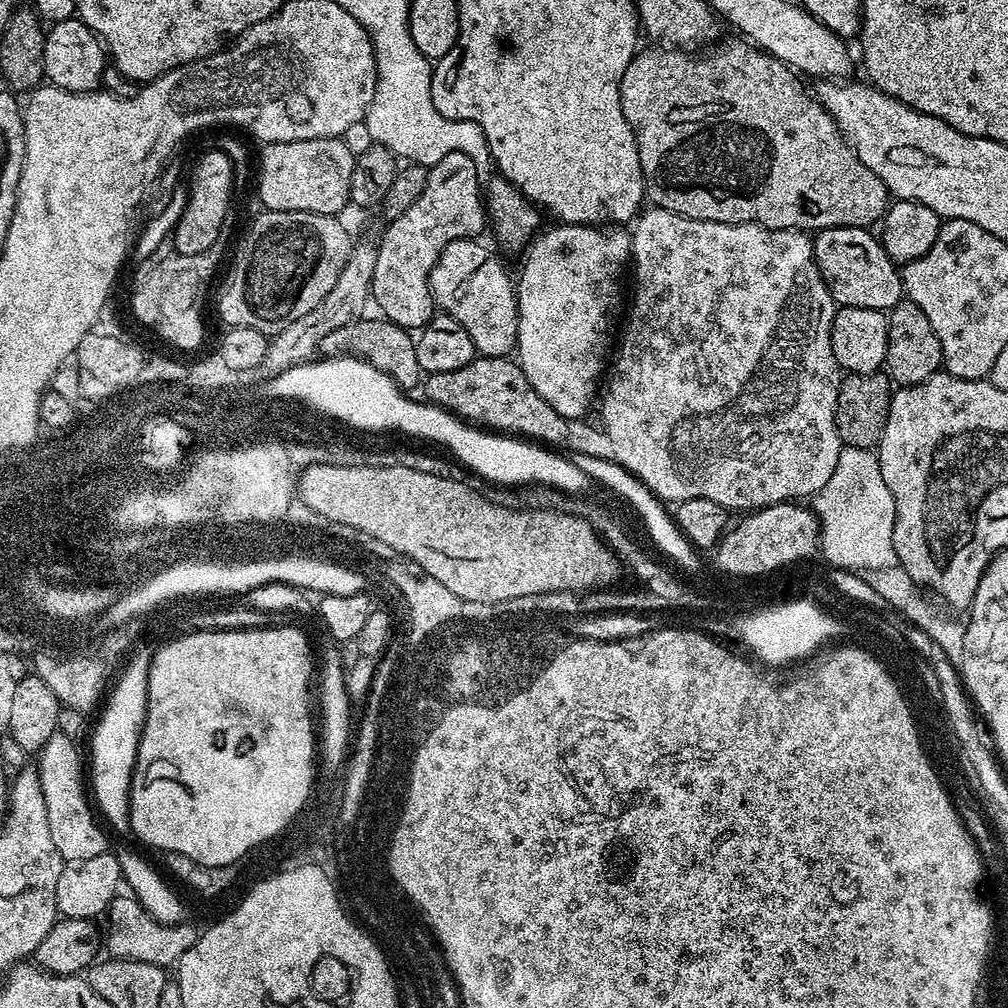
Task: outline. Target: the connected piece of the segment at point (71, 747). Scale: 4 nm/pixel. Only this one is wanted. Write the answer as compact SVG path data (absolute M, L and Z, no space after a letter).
M56 731L38 752L38 771L42 782L42 794L46 794L46 815L50 817L50 835L54 838L54 846L58 846L58 854L62 854L66 862L94 858L94 854L102 854L110 848L107 838L104 837L105 829L96 825L97 817L86 791L86 764L85 761L84 764L80 761L80 752L76 745L78 744L75 739Z

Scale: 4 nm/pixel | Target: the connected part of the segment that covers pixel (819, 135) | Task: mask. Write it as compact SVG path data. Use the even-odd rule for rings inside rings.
M735 38L736 40L728 40L725 44L720 44L717 48L709 50L705 56L691 56L691 51L681 50L676 46L648 46L645 50L637 51L632 57L630 66L626 66L626 74L622 74L622 86L620 87L620 97L622 98L622 114L626 114L626 122L630 122L630 130L634 130L634 138L638 146L638 154L642 162L642 174L644 182L647 185L646 196L649 201L657 208L665 208L674 214L682 214L691 220L705 220L706 222L722 222L723 224L761 224L764 228L794 228L797 230L819 230L822 228L863 228L872 226L872 223L879 221L884 213L890 207L890 193L888 187L882 182L882 178L878 178L878 174L874 174L874 170L870 170L864 163L857 158L856 152L848 145L847 140L840 132L836 119L829 114L828 111L820 104L815 95L811 91L808 92L800 85L801 77L797 75L793 69L787 64L783 64L778 58L774 58L770 53L764 51L763 48L756 47L755 44L744 38Z

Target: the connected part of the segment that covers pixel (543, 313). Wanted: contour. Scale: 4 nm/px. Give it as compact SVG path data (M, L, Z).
M557 223L552 227L556 228L537 235L531 241L532 253L520 272L520 280L518 276L516 310L520 317L514 352L530 386L534 386L534 390L538 390L538 394L542 394L542 398L546 398L546 402L550 402L550 406L554 406L565 420L575 422L579 416L580 419L587 417L593 407L596 379L608 356L608 315L620 300L620 271L629 267L632 238L620 226L603 228L590 224Z

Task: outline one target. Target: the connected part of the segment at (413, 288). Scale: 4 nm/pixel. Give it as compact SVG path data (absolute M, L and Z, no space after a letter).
M451 152L442 158L442 162L428 169L425 189L418 200L400 217L387 221L388 229L384 237L376 244L378 262L374 262L371 299L380 307L379 315L409 330L419 330L432 319L434 301L428 283L430 274L446 246L455 240L467 240L479 237L486 228L486 204L482 199L482 176L477 172L474 162L466 154Z

